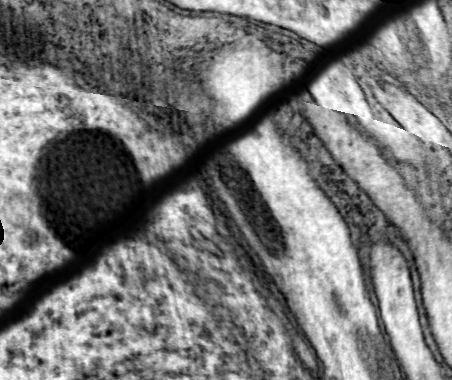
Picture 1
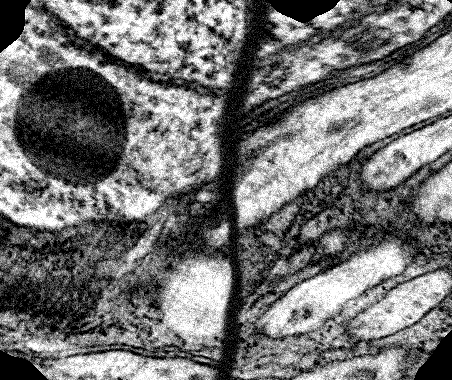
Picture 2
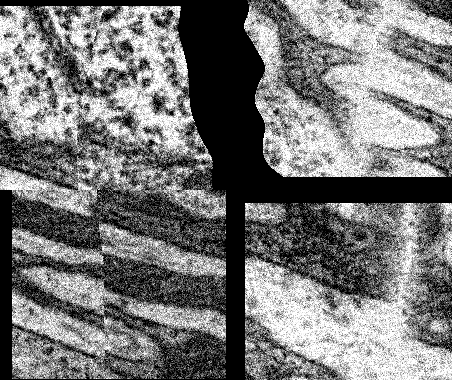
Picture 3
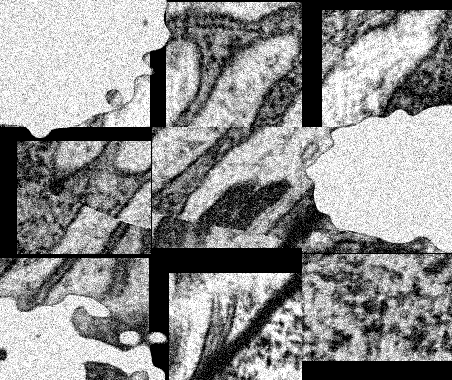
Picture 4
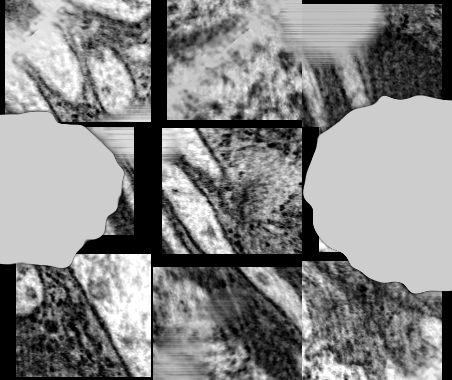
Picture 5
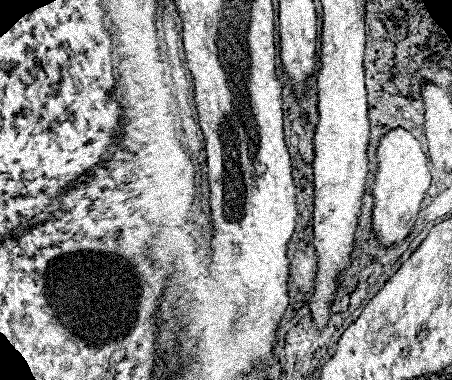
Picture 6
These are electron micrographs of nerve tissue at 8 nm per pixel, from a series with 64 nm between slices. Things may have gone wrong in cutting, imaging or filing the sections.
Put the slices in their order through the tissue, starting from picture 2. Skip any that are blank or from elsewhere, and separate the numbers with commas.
2, 1, 6, 4, 3, 5

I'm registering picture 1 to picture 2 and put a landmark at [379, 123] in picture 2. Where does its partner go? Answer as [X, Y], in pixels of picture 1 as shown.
[360, 324]

